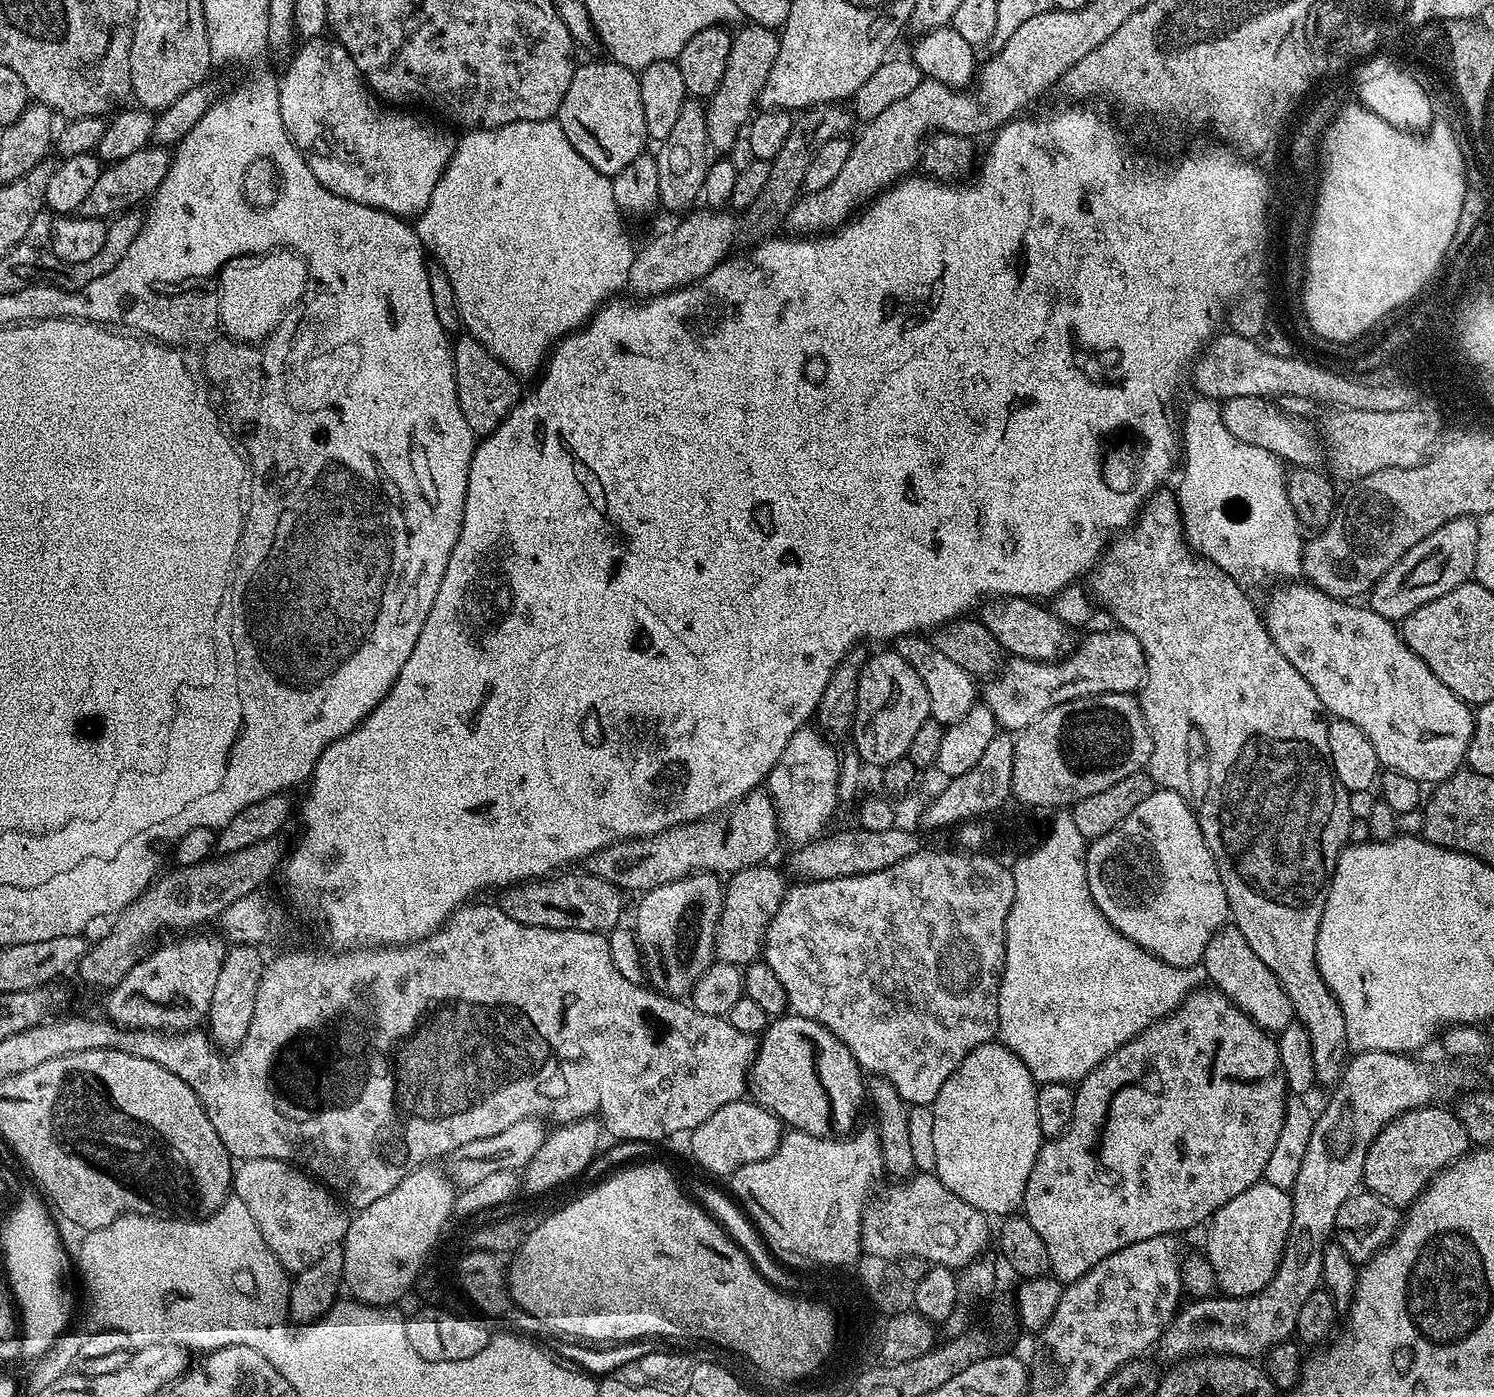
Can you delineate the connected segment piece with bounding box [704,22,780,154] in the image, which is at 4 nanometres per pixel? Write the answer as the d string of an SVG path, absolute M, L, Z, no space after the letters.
M748 22L743 26L745 28L732 37L726 74L704 110L708 143L720 154L728 154L735 140L742 136L757 111L760 91L766 86L766 78L770 78L770 66L774 66L774 58L778 58L780 38L775 31L768 29L771 27L767 23Z

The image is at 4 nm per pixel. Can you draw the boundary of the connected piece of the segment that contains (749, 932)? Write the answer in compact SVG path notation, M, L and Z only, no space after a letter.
M759 864L727 877L724 889L724 910L716 931L716 960L749 966L761 959L764 935L784 901L786 883L776 868Z

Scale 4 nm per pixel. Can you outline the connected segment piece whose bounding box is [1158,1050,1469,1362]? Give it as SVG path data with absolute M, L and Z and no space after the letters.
M1370 1050L1355 1053L1345 1063L1338 1083L1331 1089L1333 1092L1328 1105L1316 1116L1314 1134L1310 1134L1310 1146L1306 1146L1306 1158L1302 1158L1302 1170L1298 1170L1298 1178L1290 1189L1292 1198L1290 1230L1274 1278L1270 1278L1268 1285L1258 1290L1253 1296L1233 1298L1223 1294L1213 1294L1207 1299L1193 1299L1188 1302L1190 1304L1185 1303L1177 1311L1176 1317L1164 1331L1164 1335L1160 1337L1158 1351L1166 1359L1172 1360L1168 1362L1179 1362L1201 1354L1260 1358L1275 1344L1281 1344L1295 1333L1298 1310L1302 1310L1306 1298L1310 1298L1310 1294L1314 1294L1321 1287L1322 1258L1334 1236L1336 1215L1341 1206L1361 1187L1364 1180L1366 1154L1374 1138L1378 1138L1380 1131L1402 1113L1415 1108L1440 1106L1448 1102L1444 1100L1455 1101L1469 1087L1467 1086L1468 1072L1456 1065L1459 1063L1427 1064L1424 1060L1416 1059L1420 1058L1413 1058L1403 1052Z

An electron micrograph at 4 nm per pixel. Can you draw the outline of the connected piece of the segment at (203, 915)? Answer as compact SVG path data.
M271 836L229 856L209 858L189 868L176 866L173 872L165 876L163 873L137 900L118 913L111 921L112 929L89 947L78 965L81 982L88 988L116 988L125 974L148 955L153 947L152 939L159 932L167 928L192 930L195 924L215 921L230 902L238 902L238 898L246 898L246 894L261 891L275 872L277 875L286 859L286 847L282 841L280 836Z

